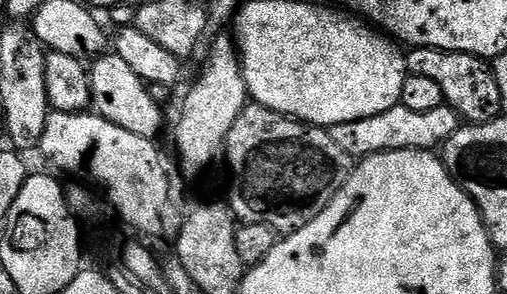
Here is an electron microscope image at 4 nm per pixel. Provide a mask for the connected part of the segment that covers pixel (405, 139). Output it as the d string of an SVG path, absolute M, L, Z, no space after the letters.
M400 102L392 110L384 110L384 114L376 114L372 118L329 125L328 131L332 142L336 142L336 146L340 146L340 150L344 150L351 161L361 162L368 156L379 156L382 152L428 152L441 149L446 140L456 134L459 126L457 110L447 103L441 104L436 110L416 114L416 110L408 110Z

